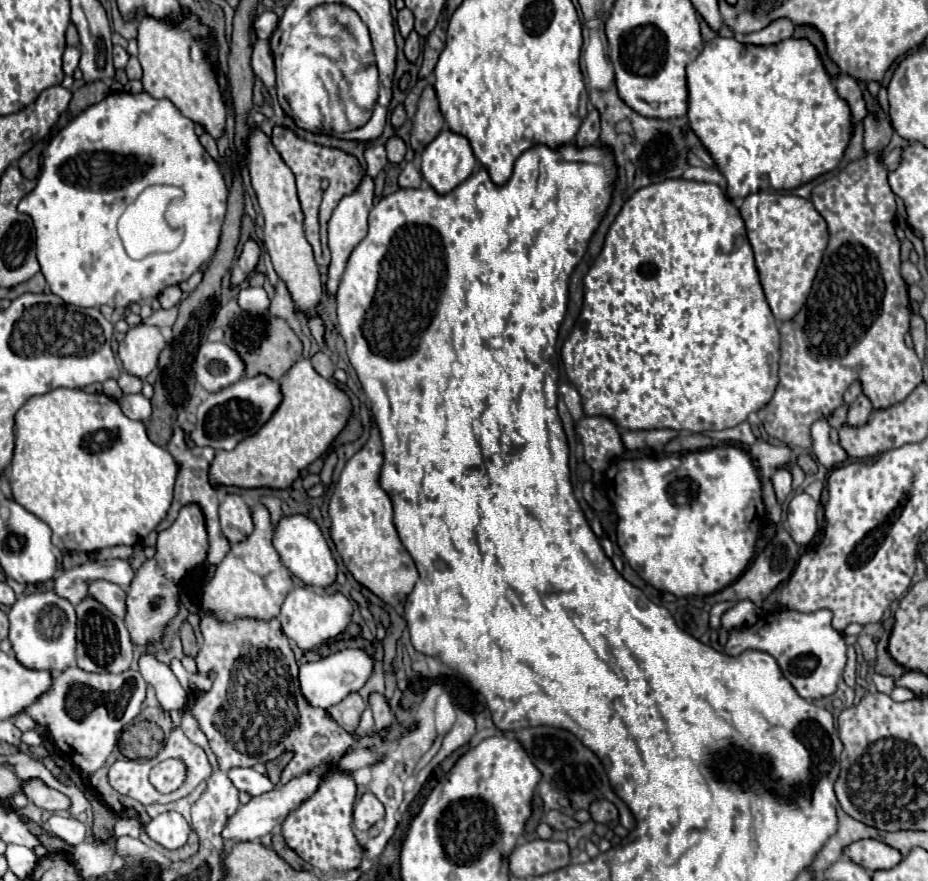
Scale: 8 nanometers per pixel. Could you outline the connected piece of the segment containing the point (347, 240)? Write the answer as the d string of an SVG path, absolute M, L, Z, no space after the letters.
M365 176L363 182L359 184L359 188L351 194L351 196L345 196L337 208L333 210L333 216L329 220L329 250L331 250L331 264L329 264L329 274L327 274L327 292L335 296L337 292L337 286L339 286L339 280L343 276L343 270L345 270L345 264L347 264L347 258L349 254L353 252L353 248L365 238L367 234L367 216L369 216L369 210L373 206L373 178Z

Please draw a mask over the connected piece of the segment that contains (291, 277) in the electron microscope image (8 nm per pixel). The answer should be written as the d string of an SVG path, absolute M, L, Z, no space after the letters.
M261 130L251 132L247 140L247 148L249 148L251 184L255 188L259 206L265 216L265 226L263 226L265 246L269 250L269 256L273 260L273 266L279 278L287 284L297 308L301 312L311 310L319 302L323 286L321 286L317 264L313 260L313 250L303 234L303 212L297 198L295 176L289 170L289 166L283 162L283 158L275 152L275 146L271 144L271 140Z

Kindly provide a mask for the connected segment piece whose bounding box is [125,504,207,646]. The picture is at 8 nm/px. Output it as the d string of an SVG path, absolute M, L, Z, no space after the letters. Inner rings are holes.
M195 504L183 506L175 522L167 530L159 532L155 558L147 560L141 566L141 570L135 574L129 586L125 622L131 632L133 644L147 646L161 638L165 624L177 614L177 602L179 602L177 598L181 592L181 582L191 572L195 572L199 566L205 564L205 554L207 554L207 532L205 532L203 514Z

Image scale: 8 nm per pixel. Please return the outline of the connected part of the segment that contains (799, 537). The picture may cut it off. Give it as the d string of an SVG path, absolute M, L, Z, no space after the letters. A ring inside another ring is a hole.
M799 492L791 498L787 506L787 520L791 526L791 538L797 544L807 544L815 532L817 532L817 502L805 494Z

